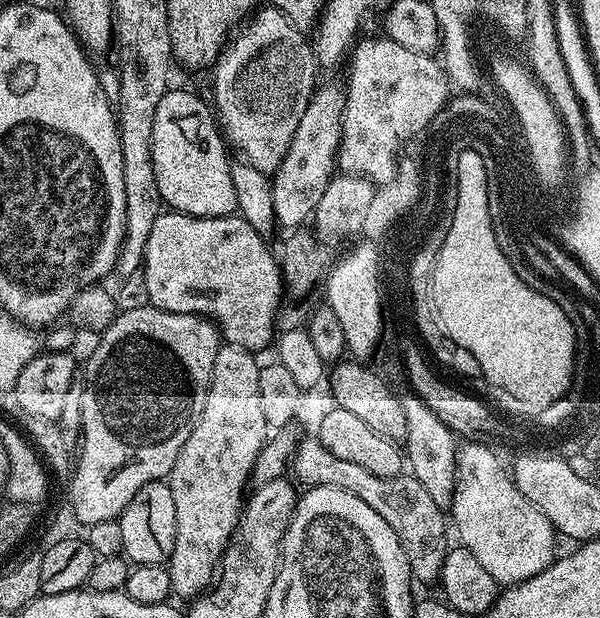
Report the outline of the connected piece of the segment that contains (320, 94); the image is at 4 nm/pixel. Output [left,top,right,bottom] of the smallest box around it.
[271,83,346,230]

